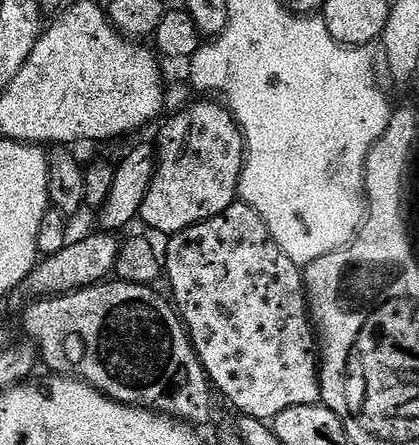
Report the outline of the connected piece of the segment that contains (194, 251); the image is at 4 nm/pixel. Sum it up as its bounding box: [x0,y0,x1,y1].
[164,205,322,423]

